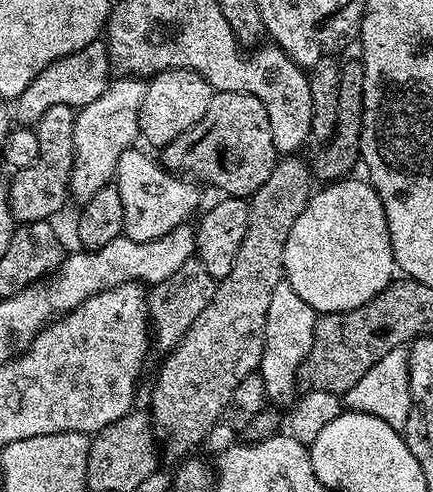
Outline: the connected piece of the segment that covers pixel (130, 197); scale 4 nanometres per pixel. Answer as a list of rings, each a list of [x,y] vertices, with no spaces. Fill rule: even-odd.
[[[154,156],[147,161],[117,159],[113,183],[117,191],[121,191],[121,208],[125,210],[123,236],[134,241],[152,241],[161,239],[161,235],[169,235],[169,231],[184,224],[187,216],[199,205],[196,186],[190,180],[164,169]]]

